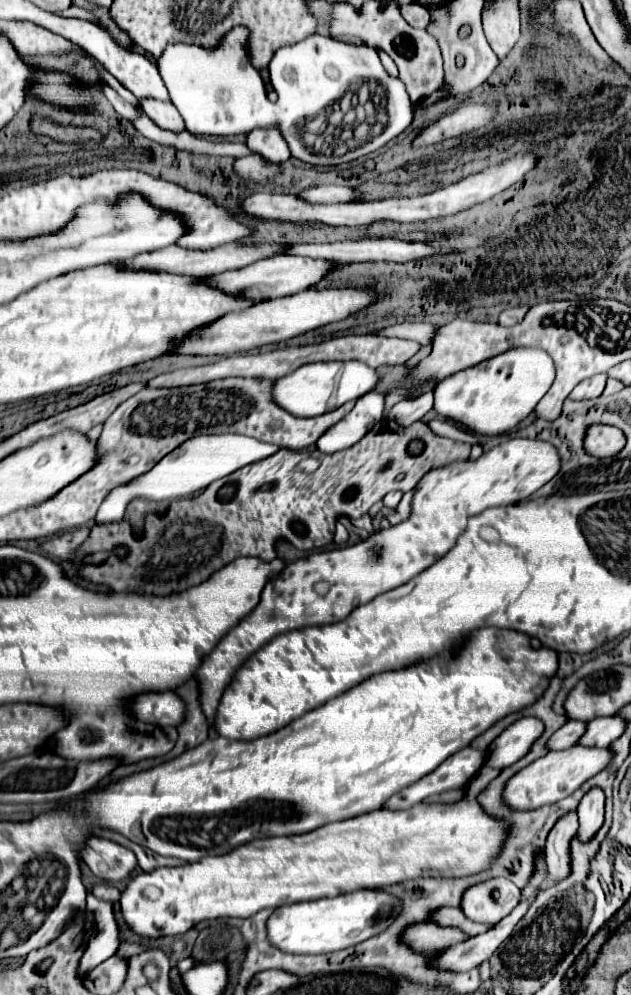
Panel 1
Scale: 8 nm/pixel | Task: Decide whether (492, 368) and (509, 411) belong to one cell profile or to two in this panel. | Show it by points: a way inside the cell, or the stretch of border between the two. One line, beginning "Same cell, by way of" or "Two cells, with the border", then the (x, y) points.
Same cell, by way of (500, 408)

